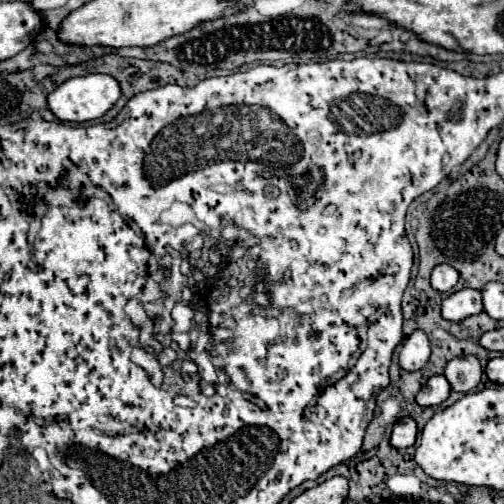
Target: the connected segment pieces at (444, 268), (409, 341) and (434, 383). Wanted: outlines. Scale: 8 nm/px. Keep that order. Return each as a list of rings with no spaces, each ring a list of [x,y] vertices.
[[[440,264],[432,272],[432,288],[438,292],[448,292],[456,286],[458,282],[458,272],[450,268],[450,264]]]
[[[414,330],[406,340],[400,350],[400,366],[408,372],[420,370],[430,358],[430,340],[426,332]]]
[[[432,376],[426,386],[416,394],[416,402],[420,406],[438,406],[450,394],[450,384],[444,376]]]

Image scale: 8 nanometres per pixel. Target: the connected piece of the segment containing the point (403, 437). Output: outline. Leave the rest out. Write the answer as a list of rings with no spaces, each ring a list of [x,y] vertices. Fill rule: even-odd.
[[[400,418],[394,424],[390,444],[394,448],[408,448],[408,446],[412,446],[416,442],[416,434],[418,434],[416,422],[412,418]]]

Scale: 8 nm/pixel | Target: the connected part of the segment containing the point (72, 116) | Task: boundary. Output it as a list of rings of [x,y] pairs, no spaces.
[[[88,74],[88,76],[76,76],[68,78],[62,82],[50,96],[48,96],[48,106],[56,114],[58,120],[62,122],[86,122],[86,120],[96,120],[104,116],[120,98],[120,84],[112,76],[106,74]]]

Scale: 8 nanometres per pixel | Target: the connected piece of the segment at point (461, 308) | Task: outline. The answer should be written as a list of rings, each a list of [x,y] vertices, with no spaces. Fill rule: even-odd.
[[[464,288],[464,290],[452,292],[442,302],[442,316],[450,322],[460,322],[460,320],[474,316],[478,312],[484,312],[482,292],[474,290],[474,288]]]

